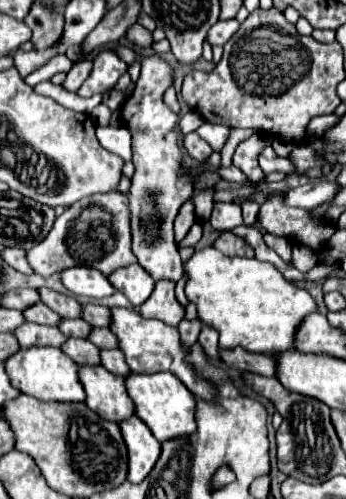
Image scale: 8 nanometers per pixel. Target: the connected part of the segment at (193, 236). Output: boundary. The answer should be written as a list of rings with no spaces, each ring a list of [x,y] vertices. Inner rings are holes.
[[[195,223],[195,225],[189,229],[187,237],[179,243],[179,247],[193,247],[199,239],[201,239],[201,223]]]

